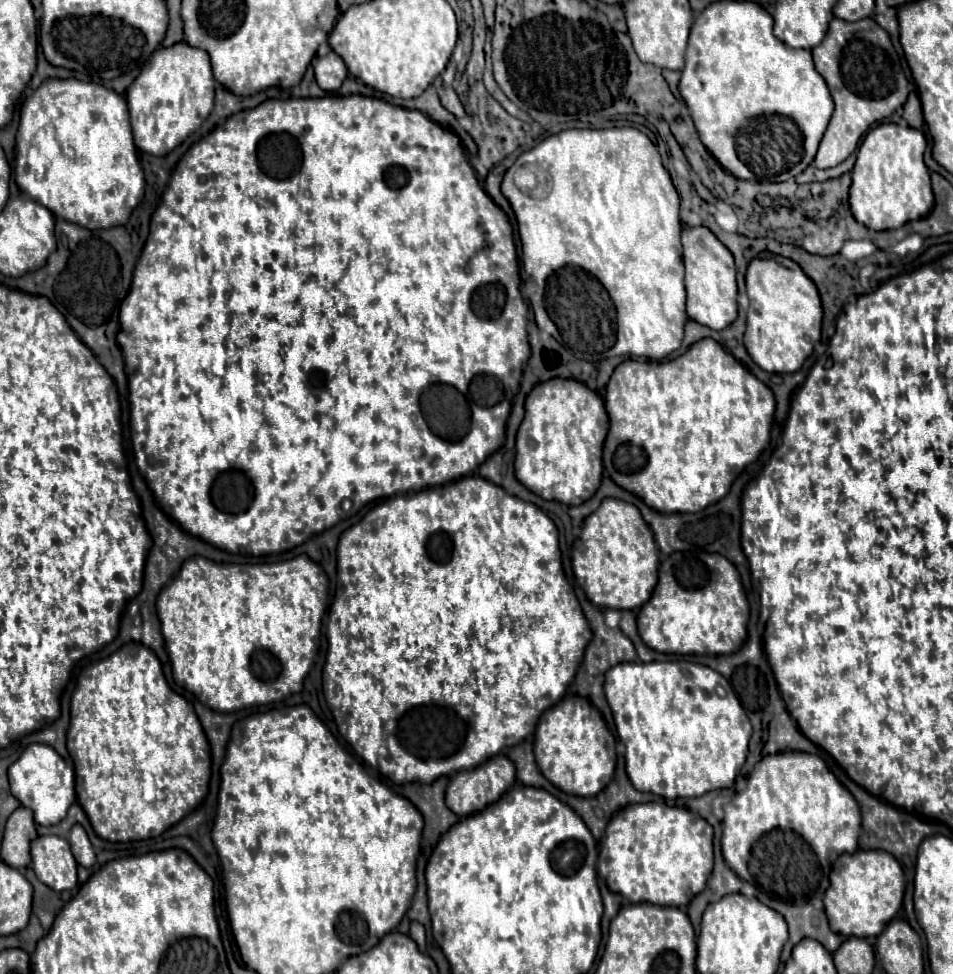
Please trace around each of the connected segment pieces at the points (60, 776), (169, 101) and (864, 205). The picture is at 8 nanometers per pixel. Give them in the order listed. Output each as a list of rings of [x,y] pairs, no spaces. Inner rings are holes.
[[[31,744],[25,748],[21,758],[9,768],[9,784],[11,794],[35,814],[35,822],[41,826],[59,824],[69,806],[75,802],[75,772],[73,765],[63,760],[51,746],[47,744]]]
[[[185,42],[157,50],[125,92],[125,100],[131,112],[135,146],[141,152],[153,156],[169,154],[203,124],[213,108],[213,96],[215,78],[207,52],[191,48]]]
[[[879,124],[865,136],[851,172],[853,184],[849,190],[851,212],[859,224],[871,230],[893,230],[931,212],[935,198],[923,158],[925,148],[923,132],[903,124]]]

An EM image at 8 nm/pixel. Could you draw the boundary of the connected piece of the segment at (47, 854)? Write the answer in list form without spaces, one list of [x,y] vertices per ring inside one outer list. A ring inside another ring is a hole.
[[[39,836],[31,846],[31,856],[35,876],[51,890],[63,892],[77,884],[77,862],[65,838]]]

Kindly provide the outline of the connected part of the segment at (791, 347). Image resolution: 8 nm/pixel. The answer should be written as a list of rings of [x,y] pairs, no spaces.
[[[775,258],[751,260],[745,280],[751,304],[747,310],[747,332],[743,343],[749,356],[765,372],[797,372],[821,336],[823,308],[815,284],[799,266],[797,270],[791,270]]]

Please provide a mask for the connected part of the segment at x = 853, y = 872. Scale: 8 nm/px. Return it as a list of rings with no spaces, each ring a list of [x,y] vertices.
[[[859,850],[855,854],[839,856],[839,860],[833,864],[829,880],[831,886],[823,898],[825,912],[831,930],[843,936],[879,936],[879,932],[883,932],[883,928],[891,922],[903,904],[903,870],[899,862],[883,850]]]

